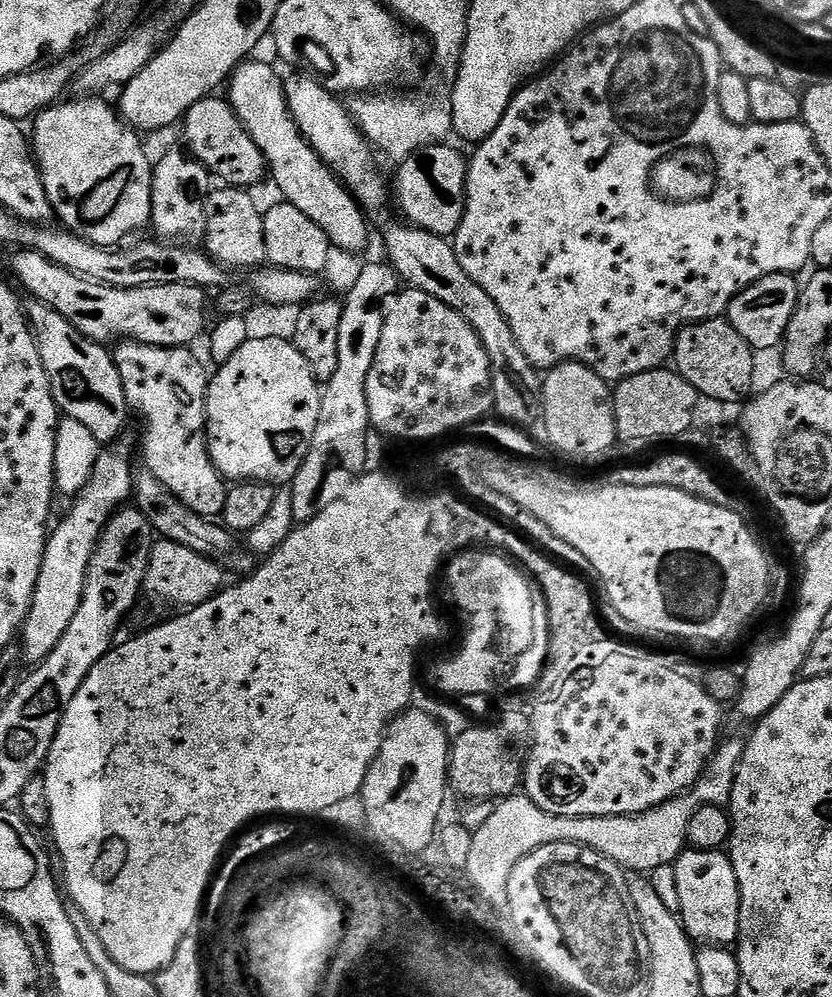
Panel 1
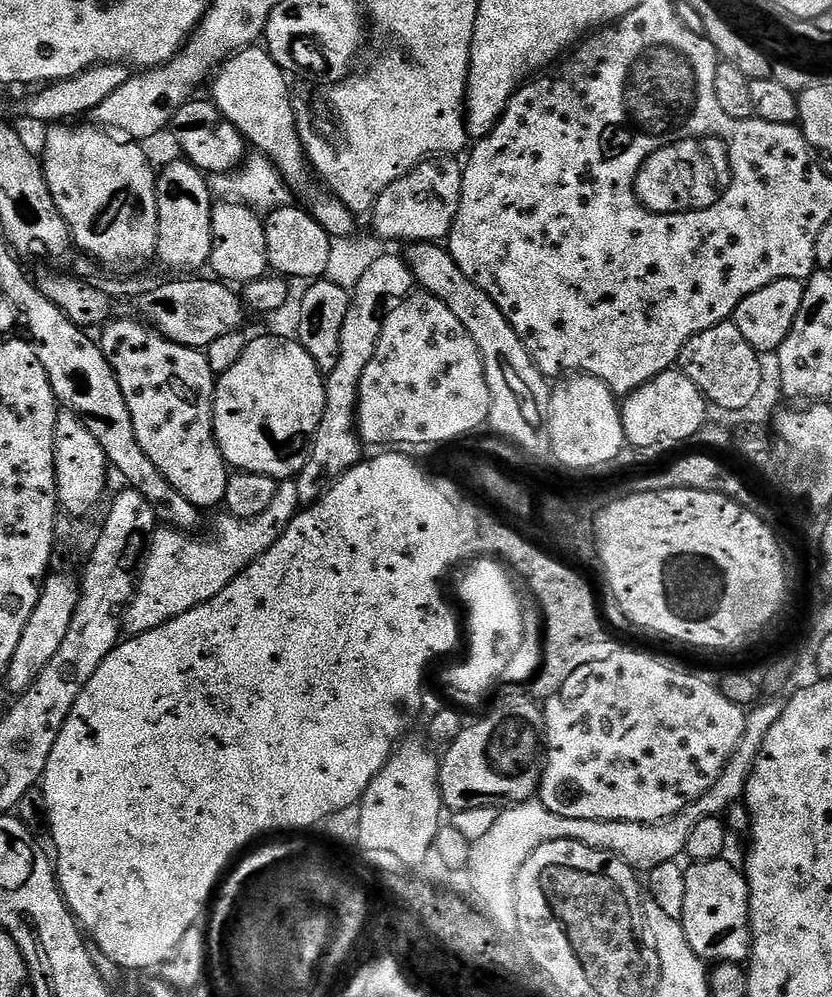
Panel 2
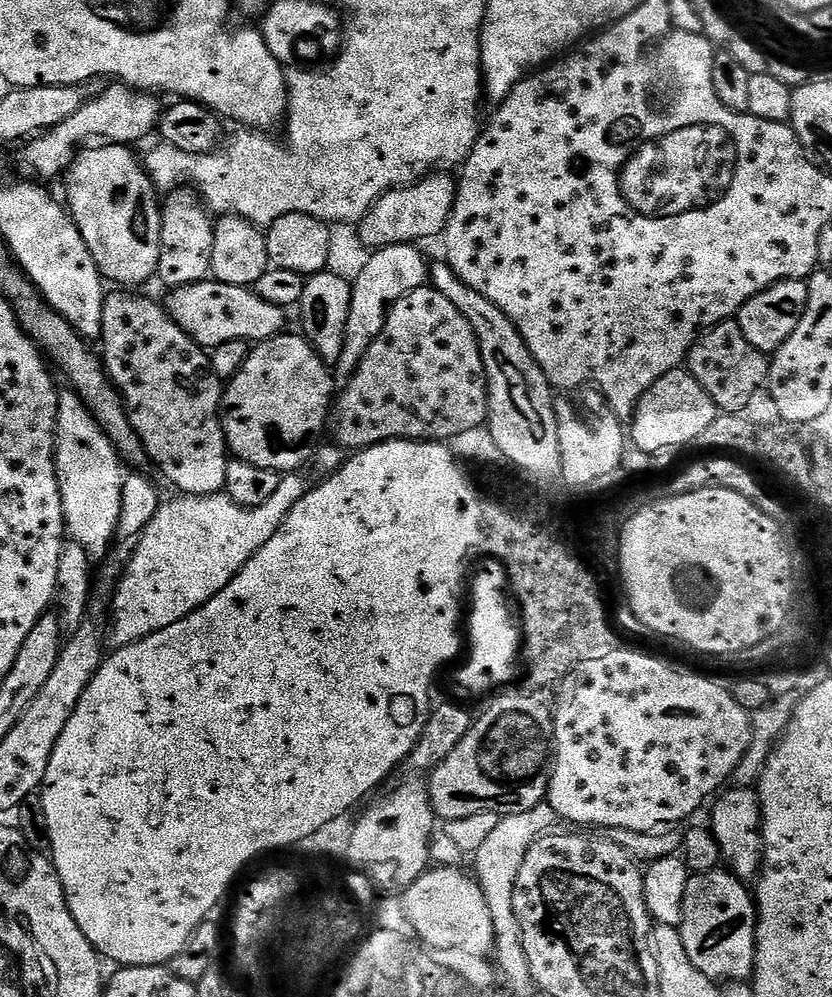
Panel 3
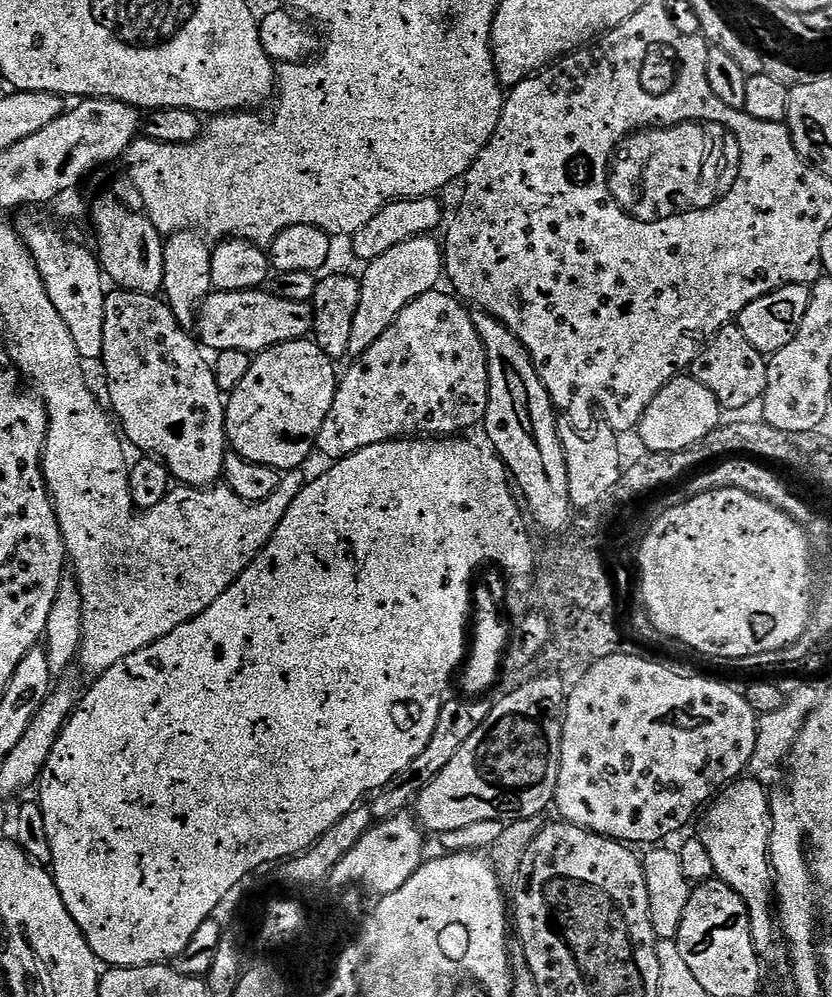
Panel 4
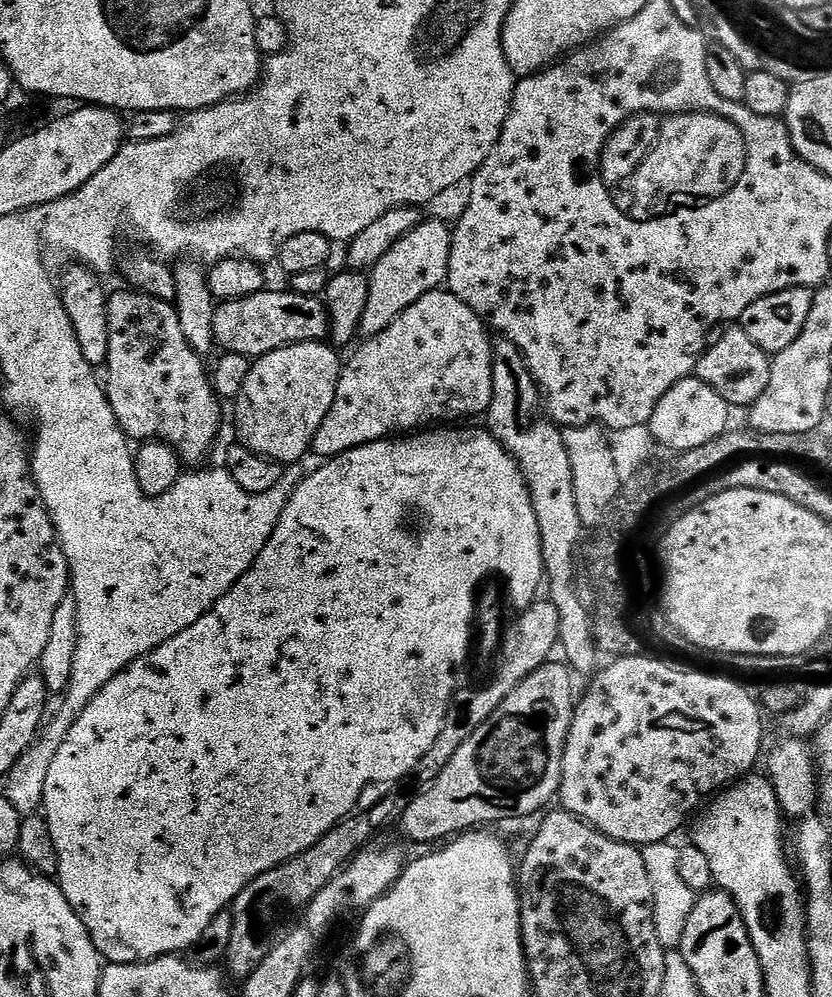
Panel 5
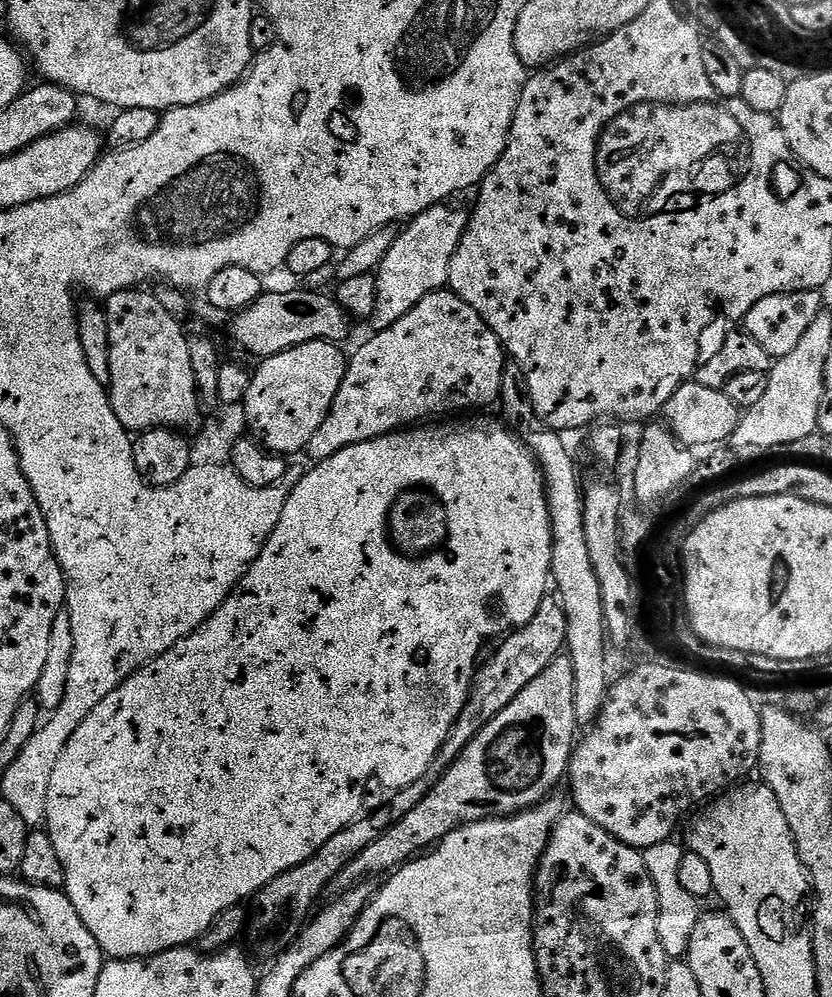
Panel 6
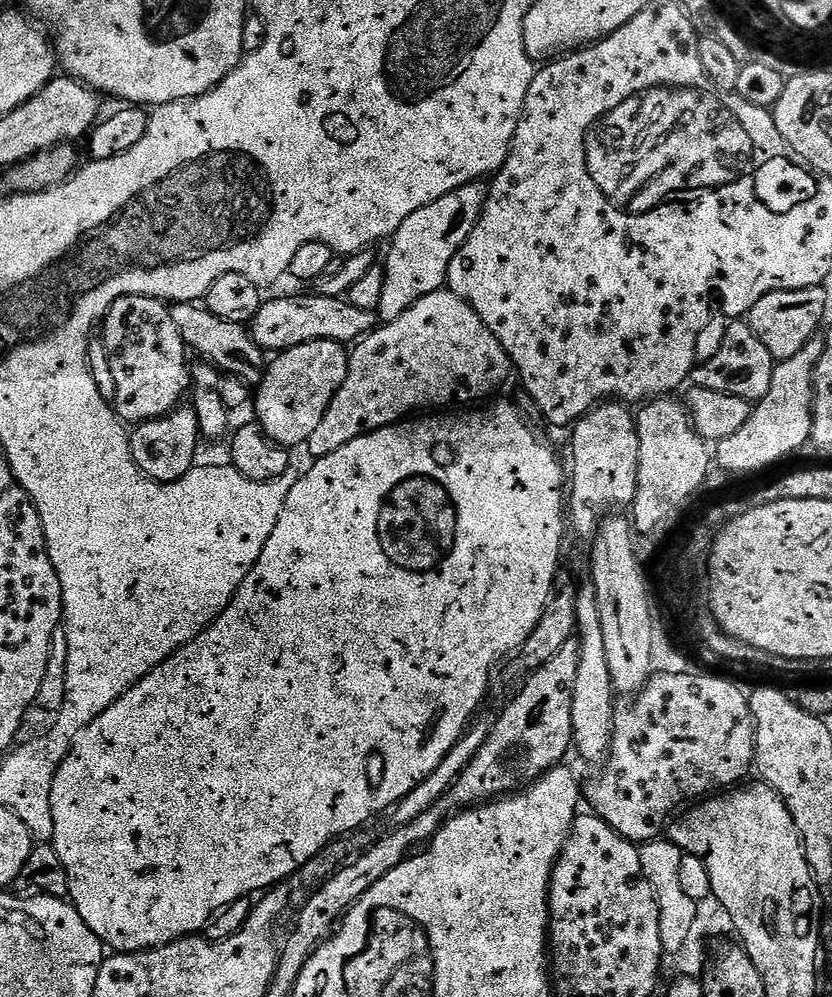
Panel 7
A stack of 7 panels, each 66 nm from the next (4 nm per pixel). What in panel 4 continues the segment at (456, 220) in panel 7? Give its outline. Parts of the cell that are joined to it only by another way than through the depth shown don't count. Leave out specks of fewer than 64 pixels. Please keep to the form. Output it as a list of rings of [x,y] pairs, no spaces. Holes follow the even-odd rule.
[[[431,235],[410,238],[382,254],[382,258],[367,261],[364,276],[359,277],[360,297],[354,322],[350,325],[348,356],[355,358],[364,353],[398,318],[398,314],[414,298],[433,291],[445,275],[444,250],[439,239]]]

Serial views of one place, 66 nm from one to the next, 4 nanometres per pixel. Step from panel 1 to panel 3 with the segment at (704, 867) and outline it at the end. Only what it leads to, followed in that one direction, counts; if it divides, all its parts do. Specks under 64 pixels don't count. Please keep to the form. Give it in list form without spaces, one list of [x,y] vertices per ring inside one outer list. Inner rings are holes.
[[[731,871],[697,872],[685,886],[679,925],[686,955],[706,978],[747,981],[756,965],[756,902],[749,885]]]

